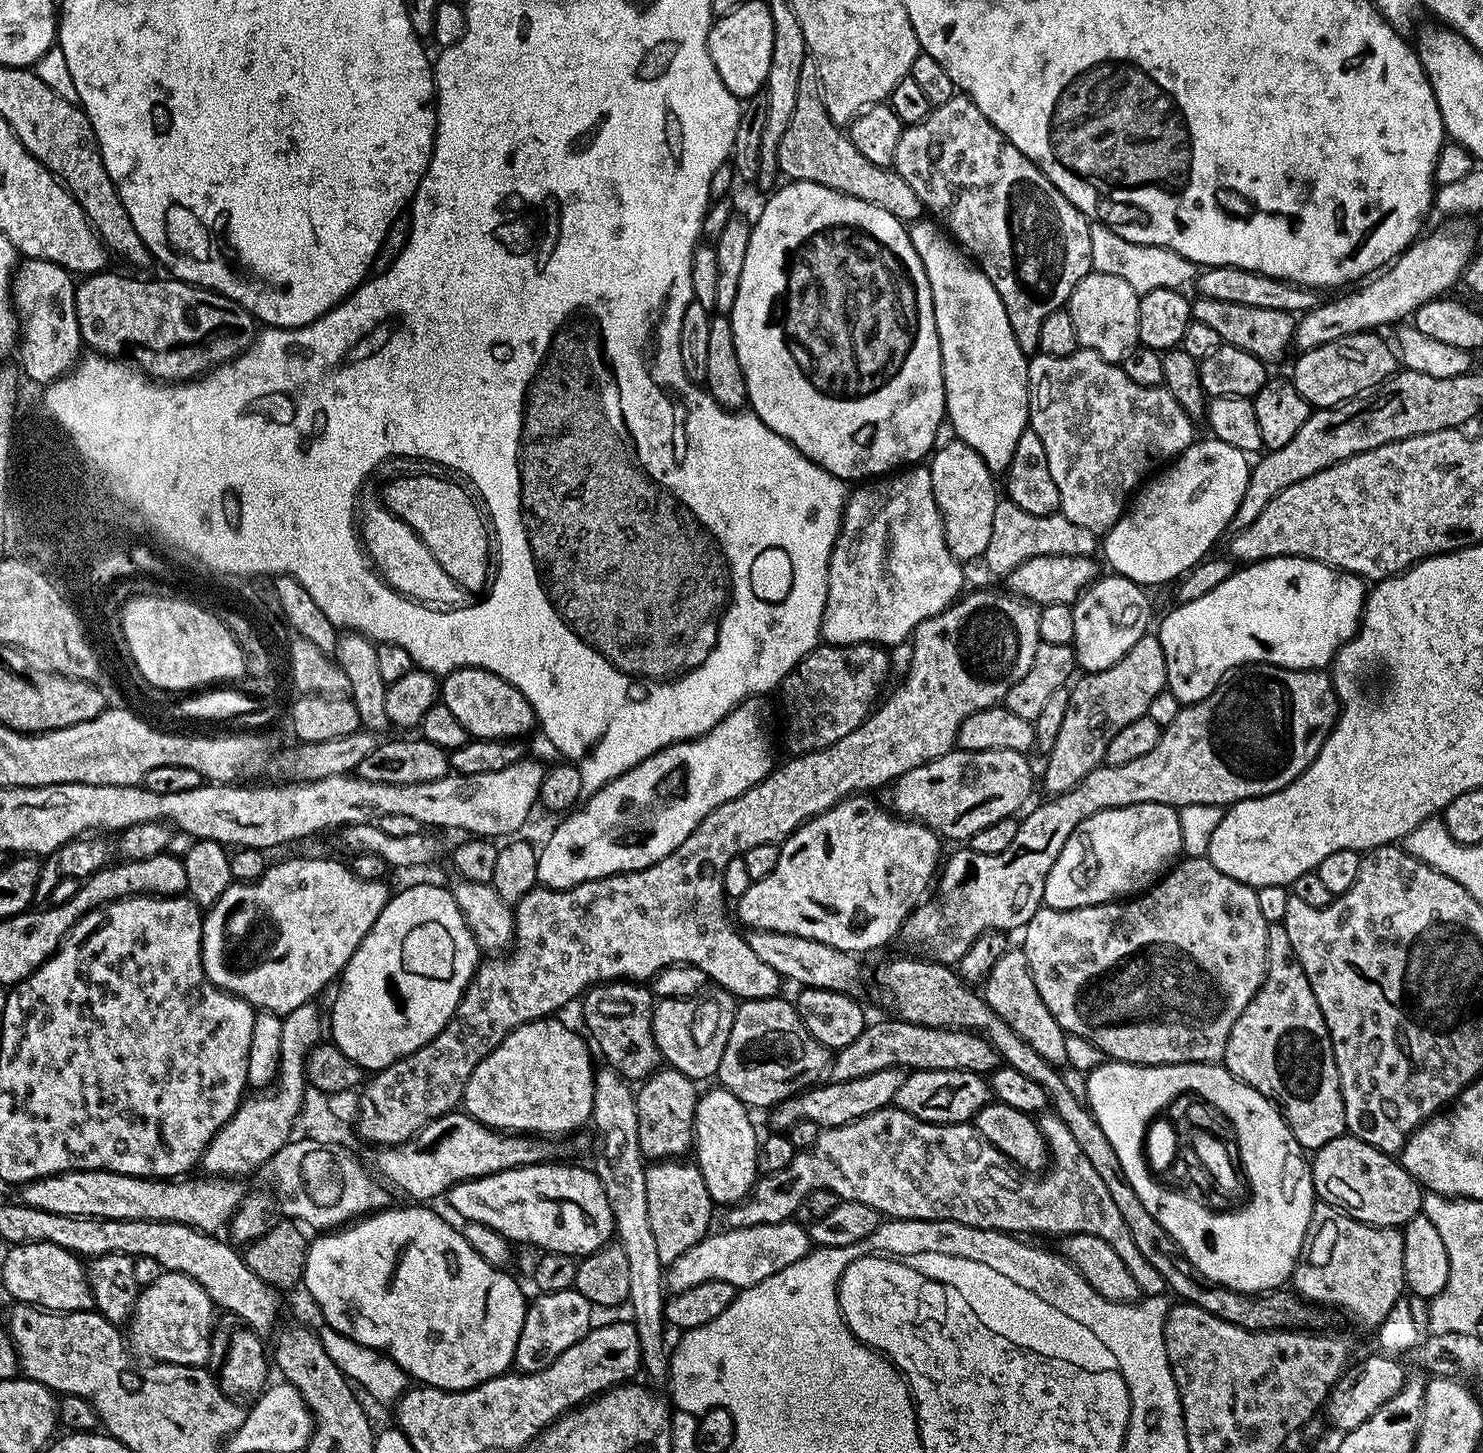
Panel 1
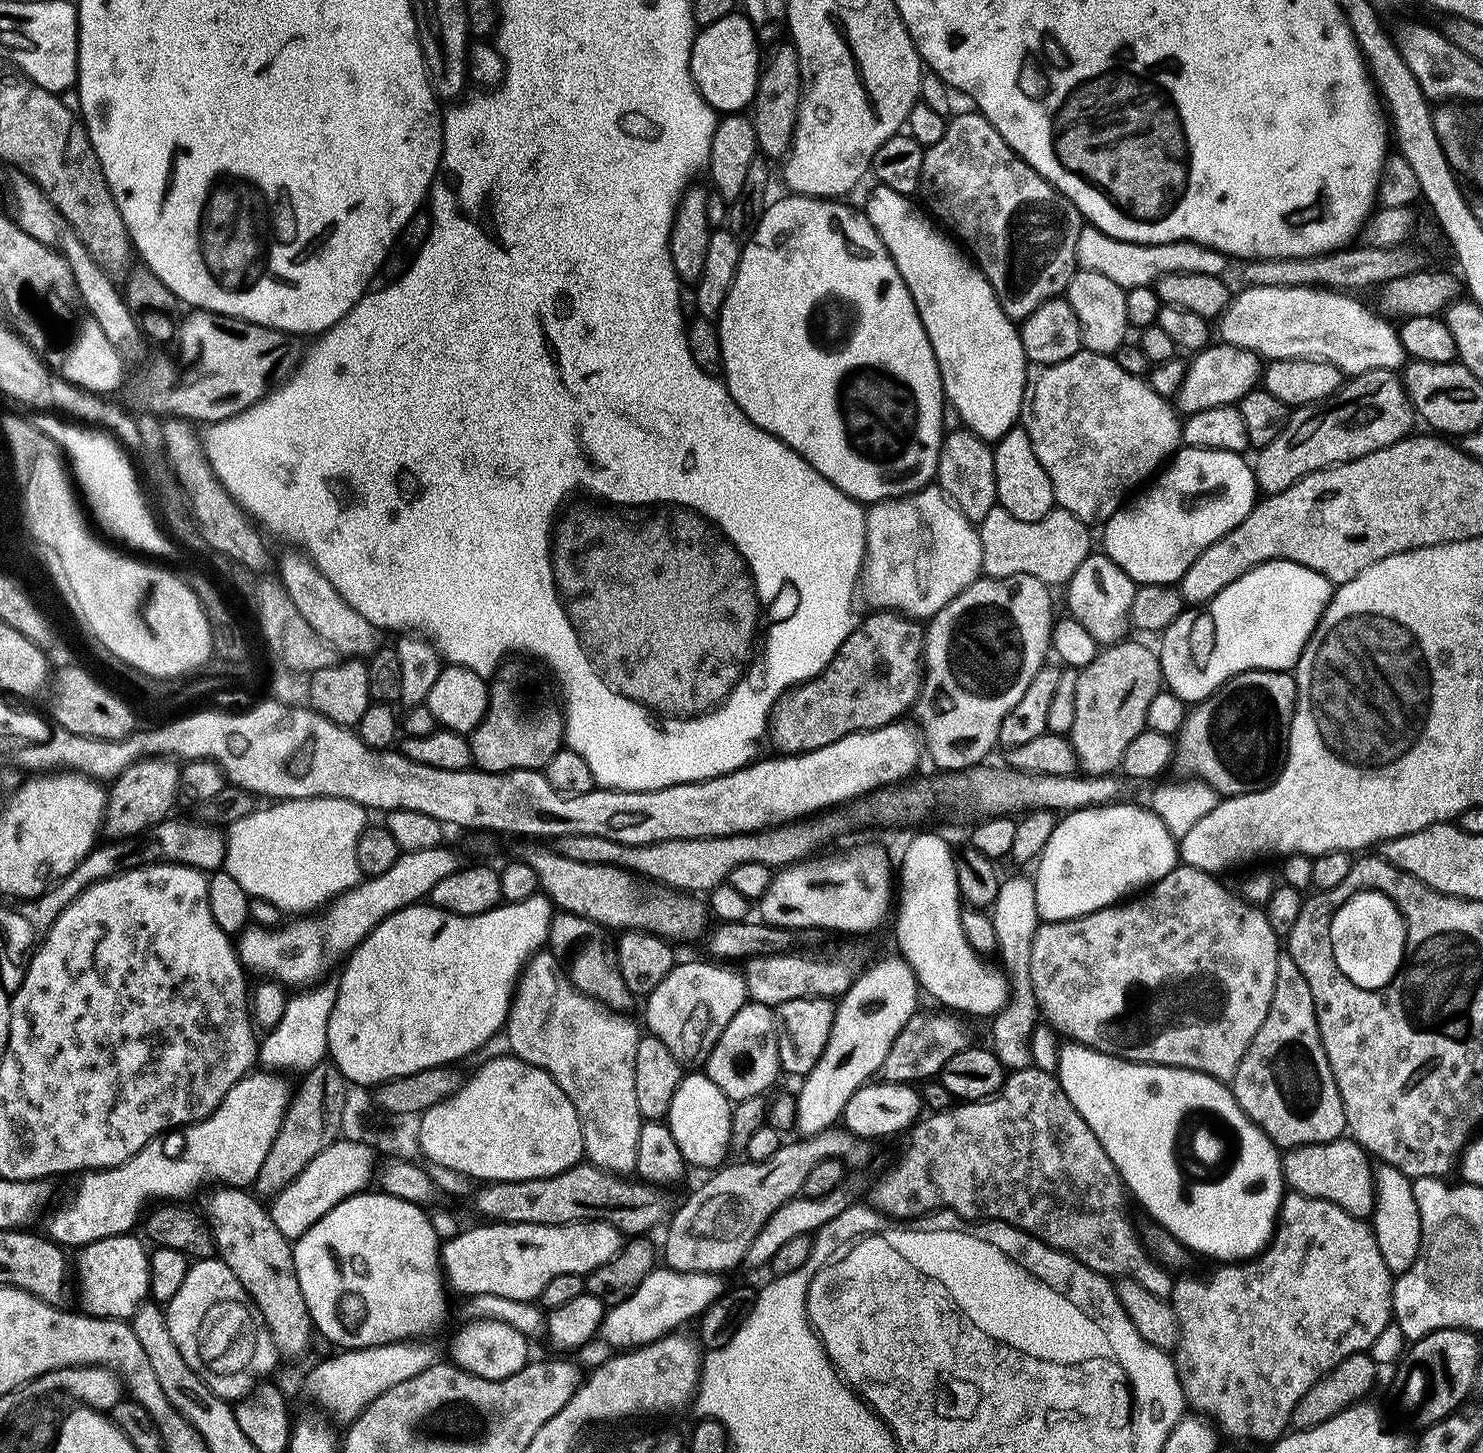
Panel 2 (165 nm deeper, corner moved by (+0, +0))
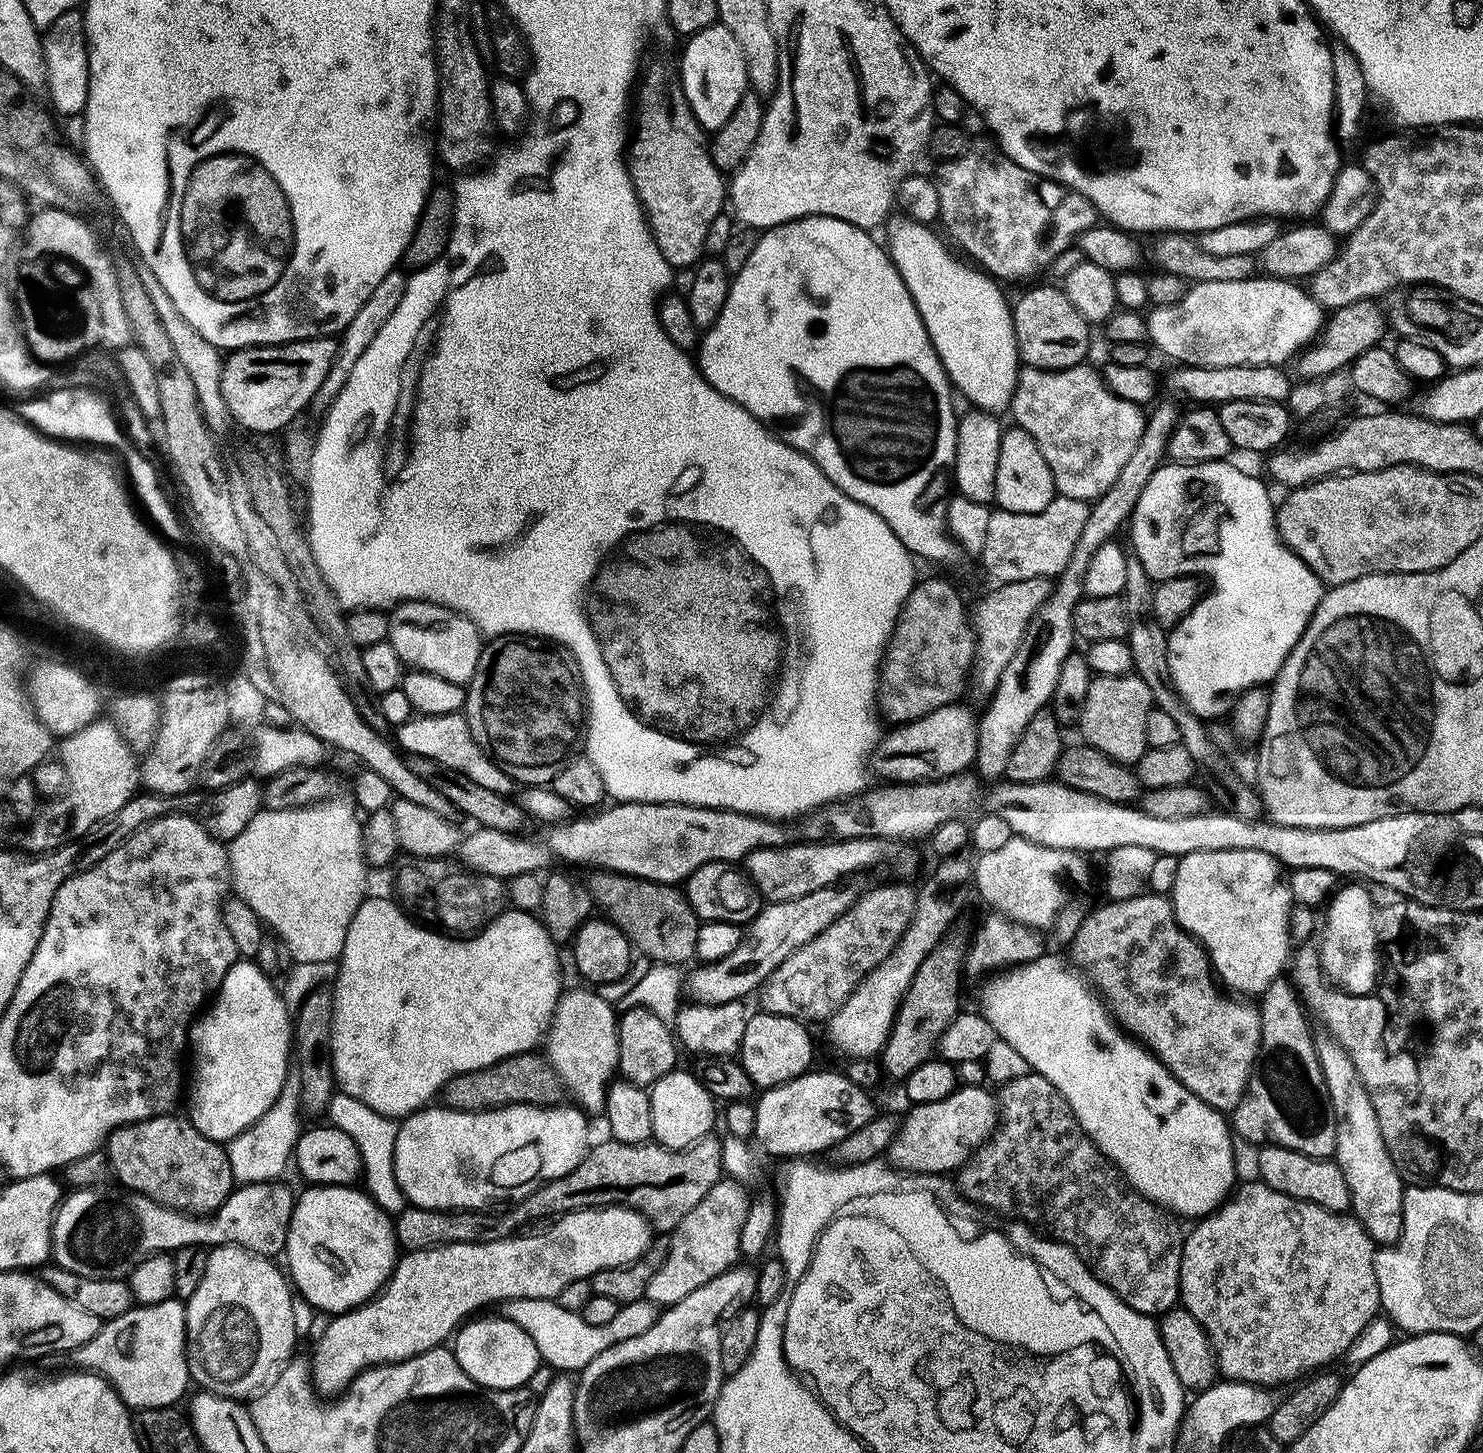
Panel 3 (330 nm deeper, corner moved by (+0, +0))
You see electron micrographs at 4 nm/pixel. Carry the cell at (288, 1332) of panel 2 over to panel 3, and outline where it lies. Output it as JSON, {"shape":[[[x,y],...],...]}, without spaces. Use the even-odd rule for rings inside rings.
{"shape":[[[165,1114],[163,1116],[155,1116],[149,1120],[143,1120],[137,1124],[127,1124],[125,1128],[118,1128],[111,1136],[108,1137],[106,1141],[106,1155],[107,1162],[112,1168],[112,1175],[117,1181],[121,1180],[123,1187],[125,1189],[138,1192],[141,1196],[148,1196],[154,1202],[158,1202],[162,1206],[167,1208],[172,1208],[176,1212],[187,1212],[189,1214],[207,1214],[210,1212],[217,1212],[220,1209],[222,1204],[226,1202],[226,1198],[232,1192],[234,1187],[234,1181],[231,1174],[231,1166],[228,1161],[228,1149],[223,1143],[219,1140],[211,1140],[206,1138],[194,1127],[191,1122],[191,1119],[185,1118],[184,1120],[177,1114]]]}

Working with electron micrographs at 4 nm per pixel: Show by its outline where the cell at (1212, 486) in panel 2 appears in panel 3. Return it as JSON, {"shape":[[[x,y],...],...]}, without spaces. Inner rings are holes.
{"shape":[[[1227,459],[1211,460],[1201,464],[1181,464],[1179,462],[1165,462],[1150,474],[1150,482],[1146,482],[1146,490],[1142,490],[1142,498],[1138,498],[1138,504],[1134,506],[1130,529],[1132,528],[1131,551],[1141,560],[1146,574],[1153,581],[1159,582],[1169,580],[1175,576],[1195,576],[1206,579],[1212,583],[1212,592],[1205,591],[1197,600],[1190,614],[1182,618],[1182,622],[1171,629],[1168,637],[1168,654],[1170,674],[1173,685],[1180,696],[1188,704],[1188,708],[1201,718],[1208,716],[1227,717],[1232,709],[1236,707],[1236,699],[1247,692],[1253,686],[1264,686],[1275,680],[1280,673],[1280,668],[1286,662],[1286,658],[1292,652],[1293,646],[1300,640],[1300,635],[1306,630],[1306,626],[1312,621],[1312,615],[1316,613],[1316,607],[1320,605],[1322,585],[1320,579],[1280,539],[1280,532],[1276,529],[1276,508],[1274,500],[1268,497],[1268,488],[1256,476],[1243,472],[1240,468],[1228,464]]]}

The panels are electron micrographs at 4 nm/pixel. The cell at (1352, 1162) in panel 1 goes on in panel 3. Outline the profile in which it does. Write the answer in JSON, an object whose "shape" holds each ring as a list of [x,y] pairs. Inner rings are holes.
{"shape":[[[1277,1144],[1263,1145],[1257,1152],[1260,1152],[1256,1156],[1259,1183],[1270,1186],[1270,1190],[1278,1190],[1278,1194],[1290,1194],[1294,1198],[1317,1204],[1331,1212],[1347,1213],[1351,1209],[1352,1195],[1335,1159],[1307,1156]]]}

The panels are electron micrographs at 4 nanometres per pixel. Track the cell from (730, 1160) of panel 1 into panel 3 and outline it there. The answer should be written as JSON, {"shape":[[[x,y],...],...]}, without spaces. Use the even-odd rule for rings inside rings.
{"shape":[[[673,1070],[667,1072],[656,1084],[651,1085],[650,1114],[654,1118],[654,1130],[652,1135],[655,1143],[667,1148],[689,1148],[691,1144],[697,1144],[703,1136],[713,1131],[712,1123],[717,1123],[717,1101],[702,1086],[691,1071],[680,1072]]]}

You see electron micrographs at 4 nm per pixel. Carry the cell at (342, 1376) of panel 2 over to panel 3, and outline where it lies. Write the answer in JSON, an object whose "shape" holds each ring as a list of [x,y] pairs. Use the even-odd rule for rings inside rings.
{"shape":[[[542,1298],[506,1300],[499,1305],[498,1312],[517,1324],[521,1330],[526,1330],[526,1334],[530,1334],[534,1346],[538,1346],[541,1361],[547,1367],[560,1374],[576,1374],[581,1368],[594,1362],[594,1358],[602,1354],[602,1350],[610,1350],[610,1346],[626,1342],[626,1338],[638,1338],[645,1330],[650,1330],[650,1326],[654,1326],[656,1321],[658,1308],[645,1299],[630,1302],[621,1306],[618,1314],[614,1314],[614,1318],[603,1326],[590,1326],[590,1322],[582,1319],[579,1312],[562,1310],[556,1300]]]}

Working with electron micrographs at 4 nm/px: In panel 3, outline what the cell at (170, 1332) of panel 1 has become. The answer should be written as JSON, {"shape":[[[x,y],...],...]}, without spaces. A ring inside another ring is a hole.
{"shape":[[[221,1244],[219,1248],[209,1251],[206,1274],[202,1276],[198,1290],[194,1290],[192,1297],[184,1304],[188,1374],[197,1389],[243,1401],[244,1396],[255,1397],[293,1359],[295,1352],[292,1351],[298,1343],[292,1305],[294,1292],[289,1277],[276,1263],[275,1259],[259,1256],[237,1244]]]}

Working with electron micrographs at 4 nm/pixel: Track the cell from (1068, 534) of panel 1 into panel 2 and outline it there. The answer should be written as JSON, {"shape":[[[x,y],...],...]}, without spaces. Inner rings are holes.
{"shape":[[[997,506],[980,519],[978,527],[985,577],[1010,578],[1014,574],[1030,574],[1049,586],[1064,586],[1093,551],[1089,525],[1059,506],[1053,507],[1046,518],[1038,522],[1022,522]]]}

